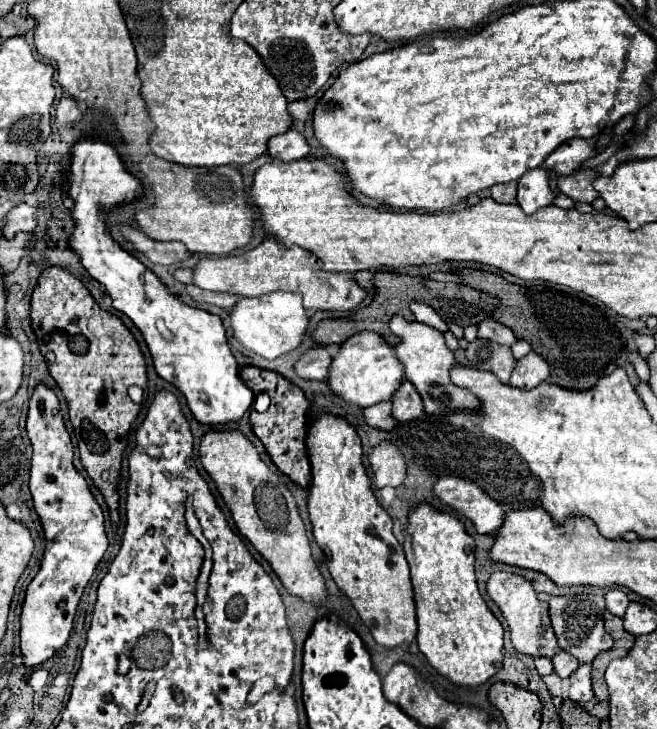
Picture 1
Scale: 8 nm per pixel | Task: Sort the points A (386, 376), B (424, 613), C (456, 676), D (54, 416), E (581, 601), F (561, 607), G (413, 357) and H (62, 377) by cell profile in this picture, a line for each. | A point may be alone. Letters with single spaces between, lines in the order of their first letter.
A
B C
D
E F
G
H

